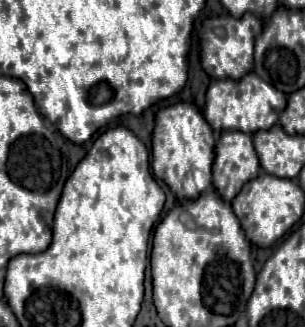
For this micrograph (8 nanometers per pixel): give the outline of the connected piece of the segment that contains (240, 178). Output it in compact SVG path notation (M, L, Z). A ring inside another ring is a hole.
M223 132L215 146L213 186L217 194L231 202L243 184L259 176L261 164L253 148L253 136L245 132Z

